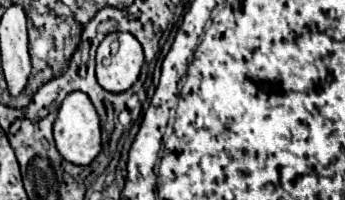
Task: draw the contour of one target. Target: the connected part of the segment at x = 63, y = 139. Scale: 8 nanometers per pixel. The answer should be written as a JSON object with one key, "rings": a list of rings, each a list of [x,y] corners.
{"rings":[[[74,91],[62,101],[58,117],[54,121],[54,141],[56,141],[58,153],[74,165],[90,165],[94,161],[94,157],[100,153],[100,149],[102,149],[102,145],[100,145],[100,119],[98,119],[98,113],[86,93]]]}

